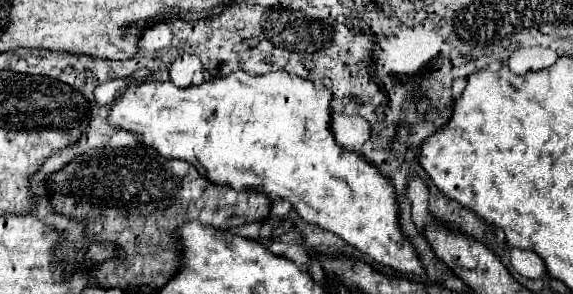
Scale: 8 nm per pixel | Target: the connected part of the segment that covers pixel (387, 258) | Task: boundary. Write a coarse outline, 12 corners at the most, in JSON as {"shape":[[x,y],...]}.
{"shape":[[284,70],[130,86],[108,122],[426,276],[392,180]]}

